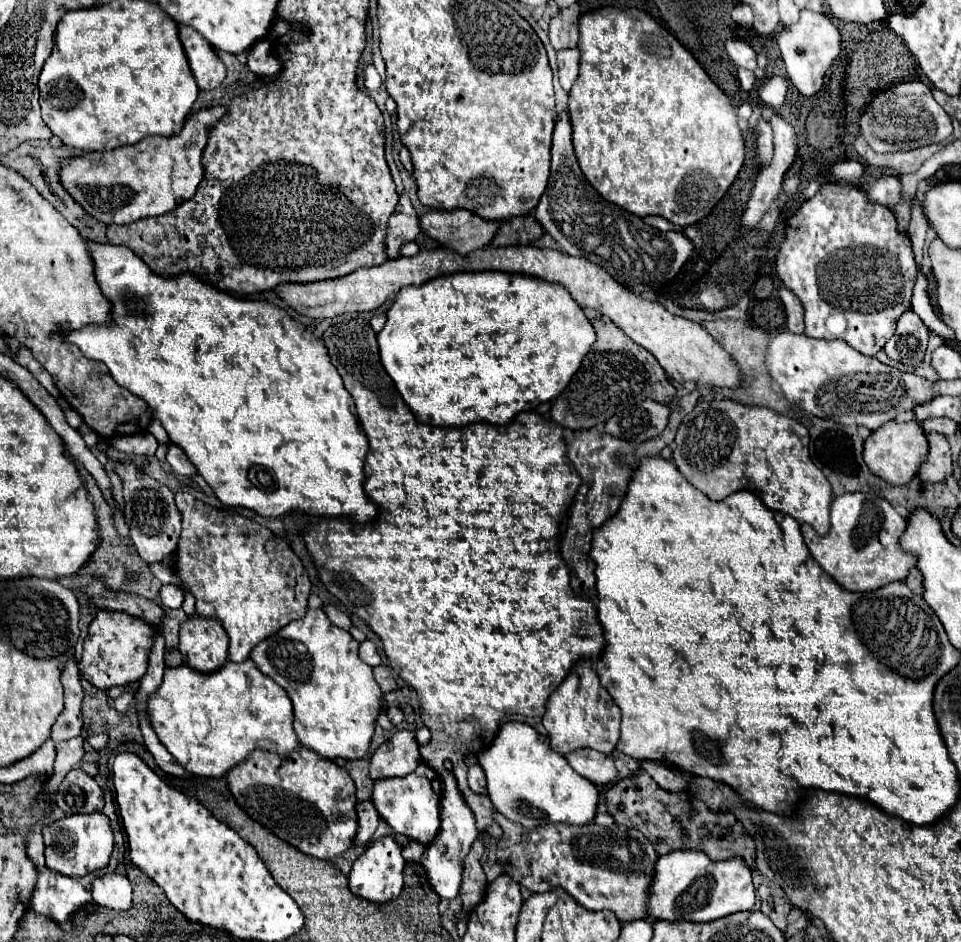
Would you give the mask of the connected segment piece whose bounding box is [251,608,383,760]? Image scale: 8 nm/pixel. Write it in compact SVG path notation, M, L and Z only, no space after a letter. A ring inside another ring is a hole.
M319 608L307 610L305 618L293 620L271 638L257 644L251 652L251 660L257 668L287 690L287 696L293 702L293 728L299 742L329 760L363 758L375 732L375 718L379 714L383 692L373 678L373 668L357 656L357 650L359 642L347 630L331 624L327 614Z

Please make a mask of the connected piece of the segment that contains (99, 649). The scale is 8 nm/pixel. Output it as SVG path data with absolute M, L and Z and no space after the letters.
M99 610L93 622L89 624L89 634L83 644L83 654L79 660L81 676L101 690L137 682L147 672L149 650L153 646L153 640L155 632L145 620L125 612Z

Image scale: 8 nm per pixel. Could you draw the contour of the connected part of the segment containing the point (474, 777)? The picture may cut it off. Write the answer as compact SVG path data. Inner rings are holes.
M479 764L469 766L469 786L477 794L487 794L487 788L485 788L485 772L479 768Z

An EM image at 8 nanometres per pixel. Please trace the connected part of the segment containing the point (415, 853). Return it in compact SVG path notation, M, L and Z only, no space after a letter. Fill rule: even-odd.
M411 841L403 846L402 856L406 862L419 862L427 845L417 841Z

